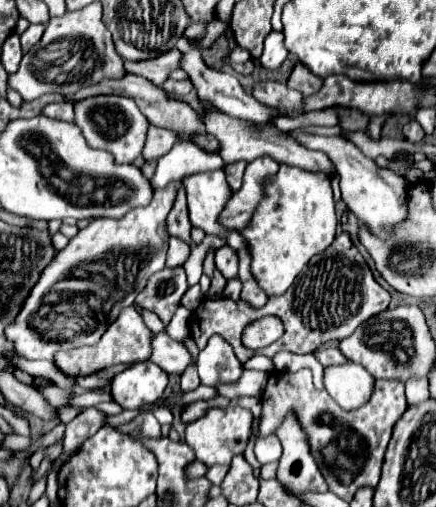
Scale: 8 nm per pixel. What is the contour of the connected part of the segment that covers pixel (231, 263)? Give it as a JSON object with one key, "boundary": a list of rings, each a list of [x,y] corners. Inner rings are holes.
{"boundary":[[[223,245],[215,253],[215,265],[223,273],[225,279],[237,277],[237,267],[239,267],[239,257],[237,251],[233,251],[229,245]]]}

